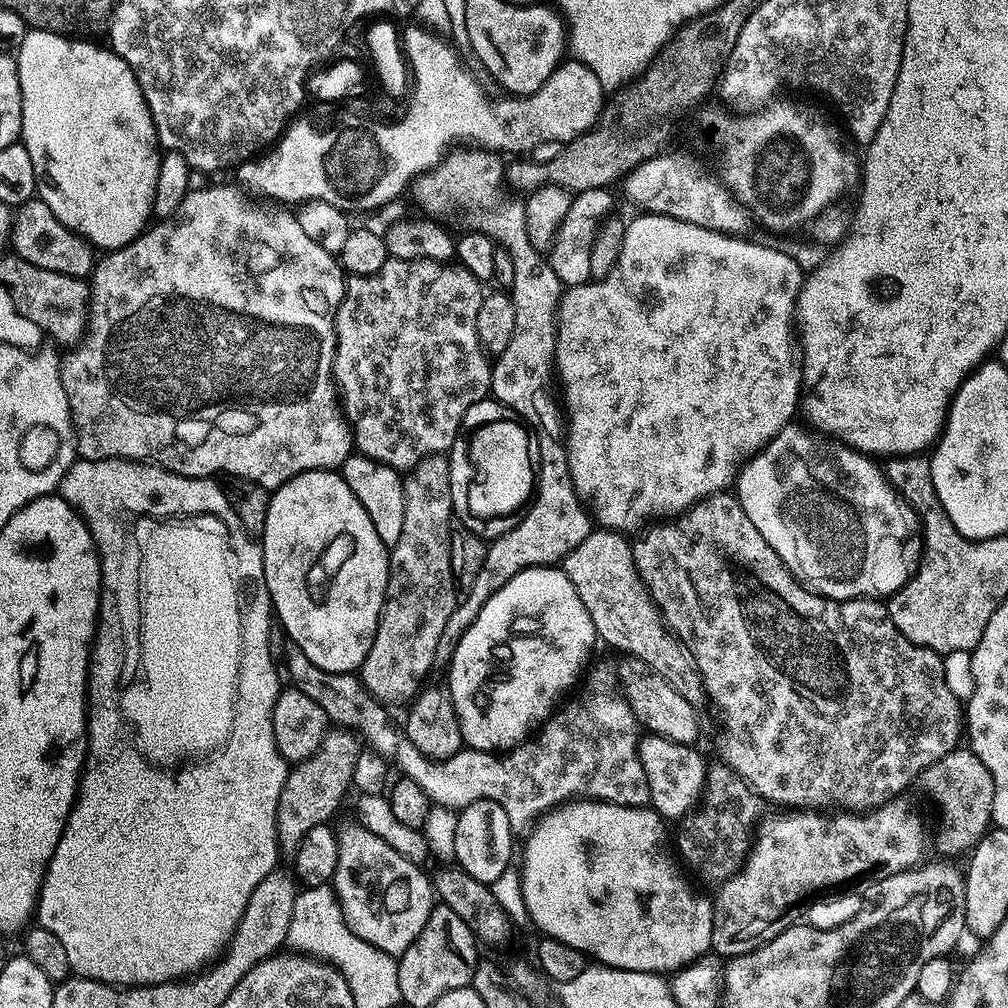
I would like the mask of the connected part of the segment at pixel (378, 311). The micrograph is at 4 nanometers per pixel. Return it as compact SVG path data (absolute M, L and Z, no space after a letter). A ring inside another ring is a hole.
M389 258L378 270L369 276L347 277L344 285L344 301L336 311L336 361L333 364L334 378L340 382L340 392L344 395L342 410L348 417L354 433L354 444L359 455L370 456L404 474L416 463L427 456L444 454L457 443L460 424L464 420L466 410L479 400L489 395L492 386L492 364L478 342L478 306L482 306L482 298L486 294L485 285L470 270L466 270L458 262L442 260L394 260Z

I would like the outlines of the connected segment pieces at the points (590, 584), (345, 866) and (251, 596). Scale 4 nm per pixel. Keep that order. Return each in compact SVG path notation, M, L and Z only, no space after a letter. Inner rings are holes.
M593 530L564 557L562 570L566 578L574 582L574 590L578 590L578 598L582 598L582 606L586 606L586 614L590 614L590 622L594 622L596 635L601 641L617 648L620 654L646 662L646 666L662 674L686 702L693 706L705 703L706 693L694 658L684 643L666 627L648 587L638 574L627 535L611 530Z
M344 824L336 832L338 866L331 887L344 915L344 921L370 946L399 954L410 946L412 937L422 934L426 918L434 907L433 881L424 877L425 869L410 863L398 850L386 846L378 834L370 834L363 824Z
M77 459L75 464L71 464L66 470L66 474L62 478L58 494L65 500L68 505L76 509L80 513L81 518L84 519L84 524L90 530L92 536L100 536L100 532L104 532L104 528L112 528L112 532L108 532L108 536L112 536L112 540L100 540L96 544L104 544L104 552L108 552L107 557L100 557L101 565L109 565L112 561L117 559L119 555L119 548L124 542L124 519L127 518L128 513L136 516L144 516L136 524L136 540L142 546L142 562L140 564L140 573L138 579L142 583L144 590L144 628L156 628L158 636L162 632L162 650L160 656L162 660L154 660L154 656L158 654L158 646L150 644L152 648L152 658L146 660L146 664L150 666L146 670L146 676L152 676L152 690L156 694L156 698L152 698L154 694L146 694L146 716L116 716L116 712L109 712L108 716L94 716L96 704L86 704L86 735L88 737L88 754L84 758L84 771L80 774L80 786L76 789L76 801L72 803L72 809L68 815L68 820L64 824L62 830L62 838L58 842L58 846L54 850L54 854L50 858L48 868L44 872L44 884L40 888L40 898L36 902L36 911L34 913L35 919L38 921L39 927L50 930L50 934L54 934L62 941L62 947L66 950L66 958L70 958L70 966L73 973L77 976L84 976L88 980L101 980L103 984L115 984L117 986L143 986L146 984L167 984L169 982L179 981L181 978L191 977L193 974L199 973L205 966L211 965L227 949L233 934L236 933L238 922L243 918L246 910L246 902L250 902L250 894L254 894L254 886L258 886L258 882L262 882L262 878L266 878L266 874L270 874L272 868L277 867L278 864L278 849L276 847L276 815L278 814L278 798L282 794L282 786L286 782L288 773L290 771L290 764L279 752L277 742L275 740L274 726L272 725L272 711L274 710L274 702L278 698L282 681L280 676L276 673L277 661L270 654L270 630L274 627L274 609L272 607L272 599L268 593L266 586L266 578L264 577L264 550L263 547L253 537L249 536L247 530L242 526L242 522L238 522L238 514L234 514L232 504L226 497L224 497L224 489L217 481L212 478L201 478L198 476L183 476L177 472L171 472L165 468L159 468L157 464L150 464L141 462L139 460L81 460ZM152 516L188 516L182 520L151 520ZM228 530L232 538L232 552L236 555L236 565L232 562L228 563Z

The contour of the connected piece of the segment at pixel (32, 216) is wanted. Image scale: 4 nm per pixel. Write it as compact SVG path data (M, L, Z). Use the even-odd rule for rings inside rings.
M39 198L27 200L12 212L10 227L10 248L17 256L34 266L42 266L42 270L54 270L54 274L67 276L91 277L94 267L93 245L76 232L71 232L59 218Z

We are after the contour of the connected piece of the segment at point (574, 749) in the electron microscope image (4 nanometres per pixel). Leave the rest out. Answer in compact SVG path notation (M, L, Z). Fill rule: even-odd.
M289 643L282 660L283 663L288 663L288 676L292 679L289 681L295 688L302 690L302 694L314 698L314 702L318 702L318 706L322 706L322 710L326 710L328 719L333 725L345 726L358 733L366 741L369 749L373 749L385 758L392 758L401 740L401 769L399 771L403 775L409 776L414 782L418 782L418 786L422 786L422 790L426 790L428 799L432 801L433 805L459 810L470 802L493 800L498 802L498 806L502 806L502 810L506 810L513 830L520 830L524 827L527 829L547 810L571 801L573 798L609 800L612 804L631 804L633 806L644 806L649 803L648 784L645 782L645 774L638 753L636 716L630 710L623 692L620 691L615 669L610 664L609 666L600 664L597 668L589 667L583 677L584 685L582 685L582 680L579 687L575 689L576 697L569 704L561 703L544 721L535 738L529 738L523 744L519 744L516 748L503 754L461 750L458 754L445 760L429 760L407 738L402 739L397 725L395 728L391 718L388 717L389 709L364 689L364 681L360 679L359 675L350 672L322 670L318 666L314 666L314 662L310 662L310 658L306 658L306 654L302 654L302 650L298 650L298 646L293 643Z

